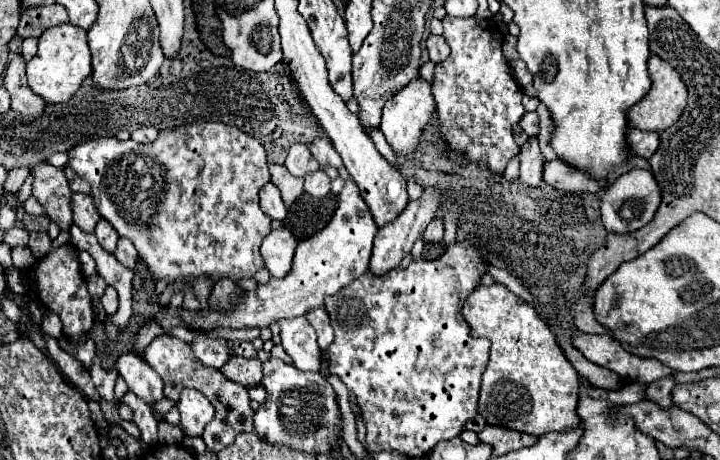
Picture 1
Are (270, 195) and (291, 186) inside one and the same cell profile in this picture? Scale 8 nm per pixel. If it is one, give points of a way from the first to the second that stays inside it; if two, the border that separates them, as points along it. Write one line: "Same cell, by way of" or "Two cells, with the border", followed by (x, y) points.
Two cells, with the border (270, 182), (274, 183), (279, 188), (279, 191), (281, 191), (283, 201), (286, 202), (288, 206)

